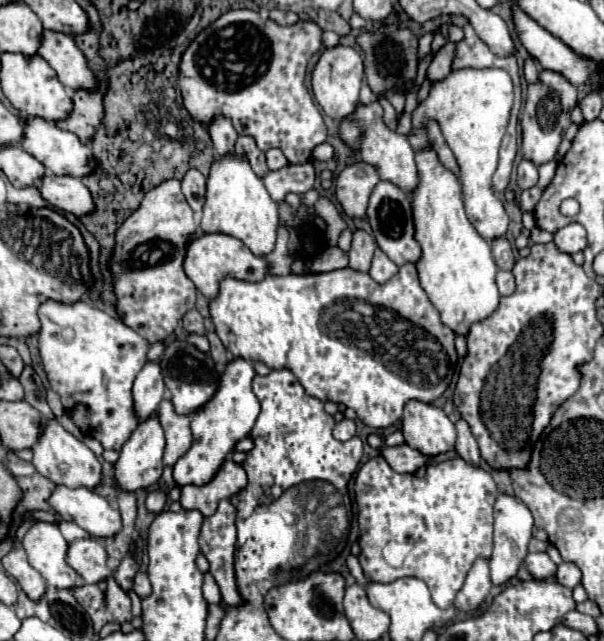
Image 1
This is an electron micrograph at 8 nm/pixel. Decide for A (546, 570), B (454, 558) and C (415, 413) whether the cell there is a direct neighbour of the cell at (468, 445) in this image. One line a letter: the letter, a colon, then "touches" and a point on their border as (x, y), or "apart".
A: apart
B: touches (468, 463)
C: touches (455, 434)

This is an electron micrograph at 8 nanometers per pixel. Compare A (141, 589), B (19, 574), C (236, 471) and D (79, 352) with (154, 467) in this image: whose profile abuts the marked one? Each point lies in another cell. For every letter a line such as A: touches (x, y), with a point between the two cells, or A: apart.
A: apart
B: apart
C: apart
D: touches (129, 435)

